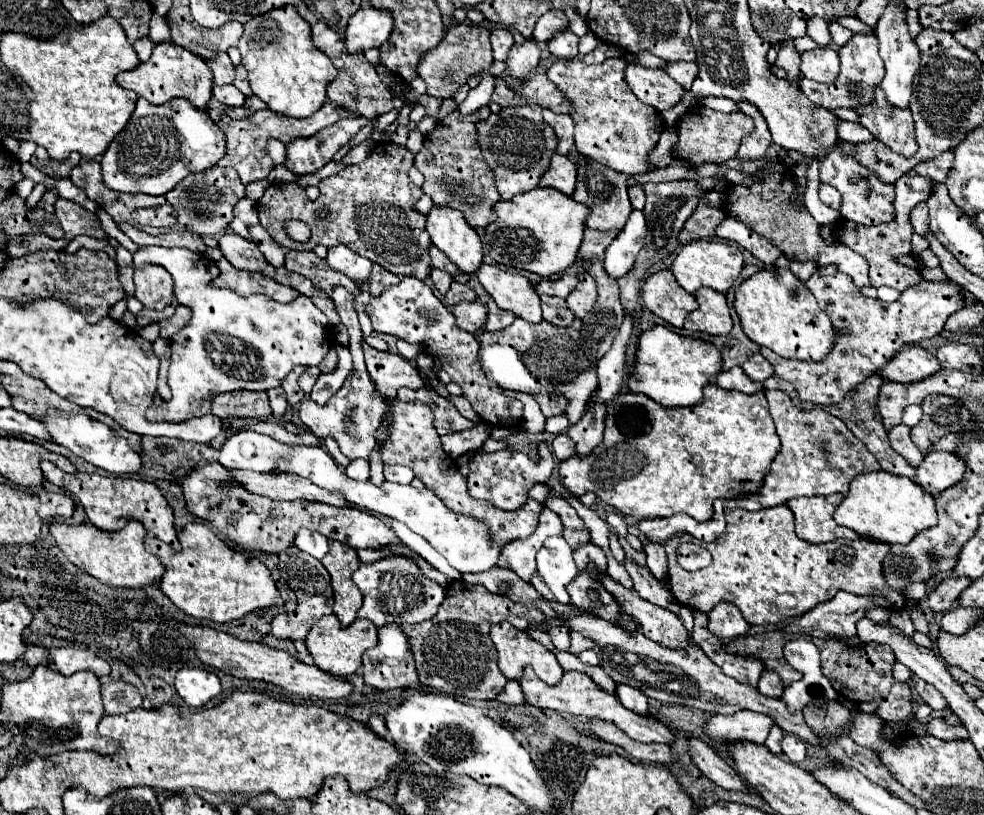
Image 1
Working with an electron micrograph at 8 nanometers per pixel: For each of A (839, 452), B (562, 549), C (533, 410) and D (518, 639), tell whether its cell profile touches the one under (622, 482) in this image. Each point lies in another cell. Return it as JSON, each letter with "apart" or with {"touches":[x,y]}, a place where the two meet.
{"A":{"touches":[778,450]},"B":"apart","C":"apart","D":"apart"}

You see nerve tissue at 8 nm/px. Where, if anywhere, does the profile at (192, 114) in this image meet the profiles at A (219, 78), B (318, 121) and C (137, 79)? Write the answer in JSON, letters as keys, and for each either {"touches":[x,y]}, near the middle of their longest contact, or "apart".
{"A":"apart","B":{"touches":[222,131]},"C":{"touches":[171,99]}}

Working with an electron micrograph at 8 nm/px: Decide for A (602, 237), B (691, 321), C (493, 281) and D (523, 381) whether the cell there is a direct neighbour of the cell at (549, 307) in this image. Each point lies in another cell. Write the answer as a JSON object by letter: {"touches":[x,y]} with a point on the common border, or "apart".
{"A":"apart","B":"apart","C":{"touches":[541,309]},"D":{"touches":[559,325]}}

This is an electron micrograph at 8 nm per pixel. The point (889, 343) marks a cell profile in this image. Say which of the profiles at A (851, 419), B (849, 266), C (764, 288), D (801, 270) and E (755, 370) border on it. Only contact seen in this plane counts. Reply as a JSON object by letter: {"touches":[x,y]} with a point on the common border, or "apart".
{"A":{"touches":[854,387]},"B":{"touches":[843,272]},"C":{"touches":[832,329]},"D":{"touches":[811,275]},"E":{"touches":[768,361]}}

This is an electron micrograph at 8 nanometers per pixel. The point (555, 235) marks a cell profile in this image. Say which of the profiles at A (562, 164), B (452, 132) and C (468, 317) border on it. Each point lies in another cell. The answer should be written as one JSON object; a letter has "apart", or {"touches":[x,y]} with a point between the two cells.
{"A":{"touches":[555,189]},"B":{"touches":[494,211]},"C":"apart"}

